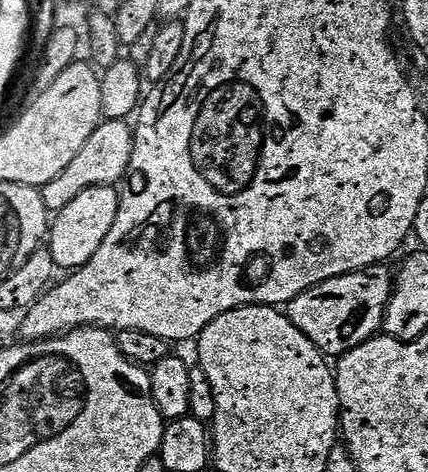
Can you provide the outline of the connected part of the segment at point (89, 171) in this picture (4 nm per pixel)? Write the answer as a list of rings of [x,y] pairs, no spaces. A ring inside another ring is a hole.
[[[107,119],[100,123],[98,129],[93,133],[93,137],[89,137],[89,141],[85,141],[85,146],[78,151],[77,157],[73,157],[73,161],[69,161],[69,166],[61,173],[57,173],[57,177],[53,177],[53,181],[49,181],[49,185],[41,188],[45,209],[49,213],[58,213],[75,198],[81,197],[81,193],[85,193],[85,189],[118,184],[129,169],[134,144],[135,132],[130,122],[121,119]]]

